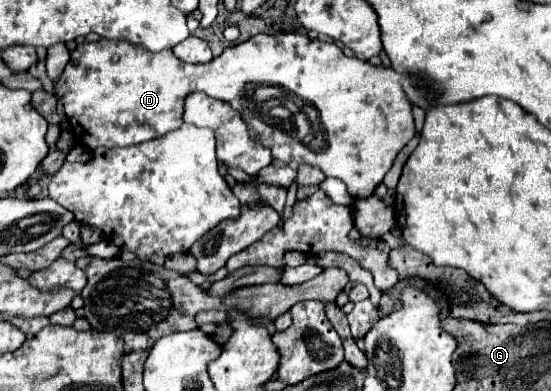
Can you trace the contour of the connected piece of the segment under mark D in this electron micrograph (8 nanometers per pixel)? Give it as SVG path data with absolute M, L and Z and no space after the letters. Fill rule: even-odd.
M278 33L278 35L254 35L250 37L248 41L244 43L238 43L238 45L232 45L232 47L226 47L222 51L222 55L214 57L210 63L198 63L198 65L188 65L188 63L182 63L178 57L174 57L172 51L158 51L158 53L152 53L152 51L146 51L146 49L140 49L140 47L134 47L126 41L108 41L108 39L100 39L96 43L84 43L84 45L78 45L76 51L70 53L70 61L68 65L64 67L62 75L58 77L56 85L54 85L54 95L56 99L64 105L64 111L66 111L66 117L68 117L68 123L72 127L72 133L76 137L76 143L88 147L88 149L96 149L96 147L128 147L128 145L138 145L138 143L144 143L144 141L150 141L150 139L156 139L172 129L178 129L184 121L182 121L182 113L184 113L184 99L186 95L190 95L192 91L202 91L206 95L210 95L212 99L220 99L220 101L226 101L230 103L240 115L242 119L246 121L248 129L250 129L250 137L260 141L264 147L270 147L272 151L272 157L274 161L282 161L282 163L306 163L306 165L312 165L312 167L318 167L322 169L322 173L326 177L336 177L340 179L346 187L348 187L348 193L354 197L354 199L368 199L376 185L382 183L384 175L388 173L388 169L392 167L396 155L404 149L404 145L414 137L416 133L416 127L414 127L414 119L412 119L412 105L410 101L406 99L406 93L402 91L402 85L400 85L400 75L392 71L392 67L384 67L384 65L372 65L368 61L360 61L356 57L346 57L342 53L342 49L338 49L334 43L324 43L324 41L318 41L318 39L310 39L308 35L304 33Z

